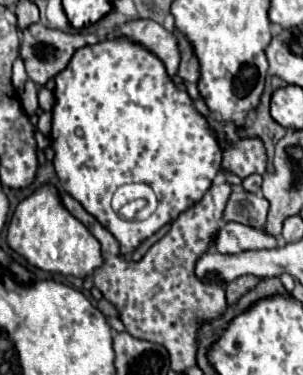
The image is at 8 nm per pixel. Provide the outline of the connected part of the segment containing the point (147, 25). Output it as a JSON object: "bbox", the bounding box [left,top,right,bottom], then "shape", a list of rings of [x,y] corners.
{"bbox":[109,20,179,76],"shape":[[[131,20],[123,28],[109,34],[115,36],[129,36],[131,40],[149,48],[155,56],[159,56],[167,68],[169,76],[175,76],[179,70],[179,44],[175,42],[175,34],[167,32],[155,20]]]}

